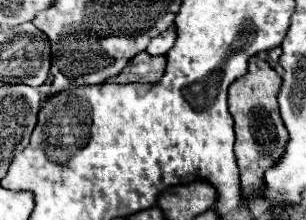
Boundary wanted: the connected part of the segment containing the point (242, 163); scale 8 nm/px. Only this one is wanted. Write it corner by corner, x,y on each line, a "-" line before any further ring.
254,56
250,60
248,74
236,80
236,84
232,84
228,90
228,108
236,130
234,154
240,168
240,192
246,204
252,204
254,196
262,196
262,190
266,188
264,172
280,162
290,140
278,108
280,86
282,78
276,74
276,70
262,56

